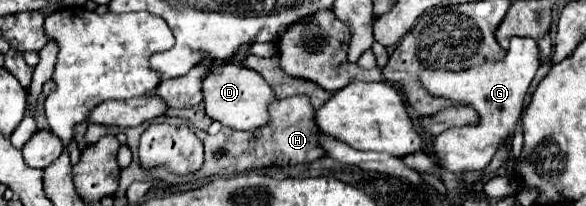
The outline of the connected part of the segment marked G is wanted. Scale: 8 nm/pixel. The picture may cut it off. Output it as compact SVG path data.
M513 38L507 56L501 62L489 62L483 66L473 66L463 72L449 70L425 70L421 72L421 84L433 94L441 98L449 98L455 102L465 102L473 106L481 122L477 126L449 128L441 132L433 140L433 156L441 160L443 168L459 174L461 170L483 170L497 148L513 138L513 130L523 108L523 98L529 90L529 84L539 68L539 48L533 38Z

